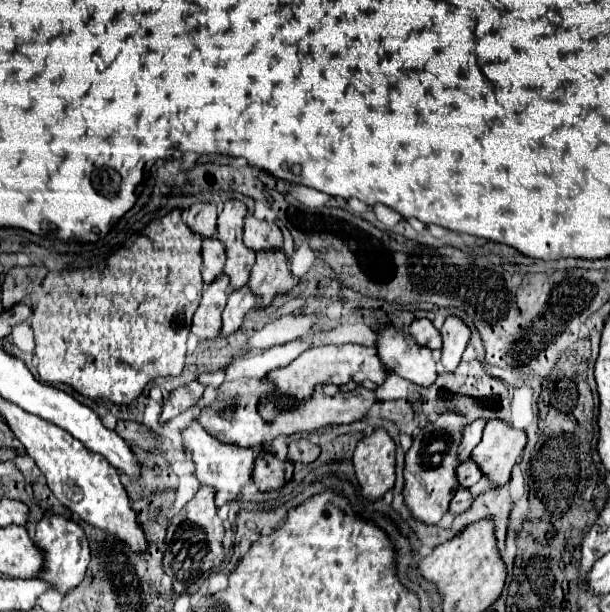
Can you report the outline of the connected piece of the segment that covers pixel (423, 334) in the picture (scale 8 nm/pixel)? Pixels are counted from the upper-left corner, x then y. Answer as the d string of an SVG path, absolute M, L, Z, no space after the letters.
M427 318L415 320L415 322L409 326L409 334L417 340L417 344L421 344L421 346L429 346L431 350L443 346L443 340L441 340L439 330L437 330L437 328L433 326L433 322L427 320Z

